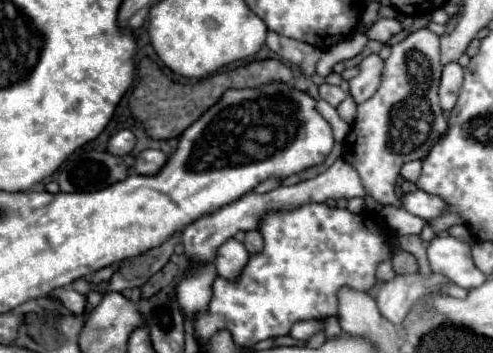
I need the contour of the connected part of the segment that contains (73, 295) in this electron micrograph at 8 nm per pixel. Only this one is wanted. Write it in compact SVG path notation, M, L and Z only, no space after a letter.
M71 287L57 291L55 297L57 297L57 299L59 299L59 301L61 301L61 303L71 311L71 313L83 313L83 311L85 311L85 305L87 305L85 295L73 291Z

